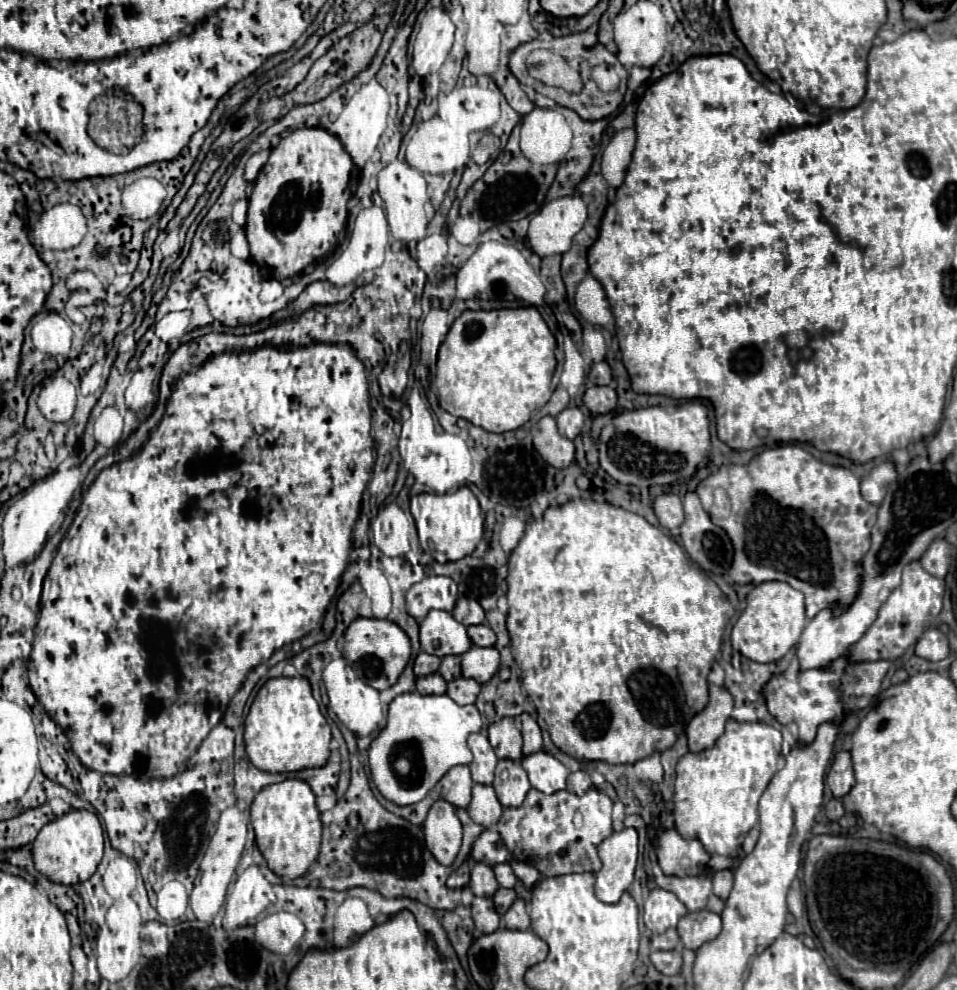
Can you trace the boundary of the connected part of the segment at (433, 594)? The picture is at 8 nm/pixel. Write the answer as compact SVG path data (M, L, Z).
M438 575L424 577L420 583L412 585L406 593L408 613L414 619L422 621L432 609L452 611L456 603L456 595L452 595L450 587L452 587L450 577L438 577Z

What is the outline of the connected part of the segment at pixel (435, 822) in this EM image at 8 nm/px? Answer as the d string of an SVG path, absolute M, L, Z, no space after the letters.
M438 799L422 825L426 835L426 847L442 865L452 865L462 845L462 823L456 815L456 807L444 799Z

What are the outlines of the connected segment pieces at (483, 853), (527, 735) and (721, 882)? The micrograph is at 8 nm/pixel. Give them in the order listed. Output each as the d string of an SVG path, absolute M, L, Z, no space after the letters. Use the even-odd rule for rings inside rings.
M484 829L482 835L472 845L472 859L494 867L498 863L510 861L510 851L506 849L498 831Z
M528 713L520 715L520 731L522 731L522 739L524 739L524 745L522 745L524 757L538 753L542 749L542 733L540 733L538 723Z
M724 869L714 873L714 895L718 895L720 899L726 899L732 891L732 869Z

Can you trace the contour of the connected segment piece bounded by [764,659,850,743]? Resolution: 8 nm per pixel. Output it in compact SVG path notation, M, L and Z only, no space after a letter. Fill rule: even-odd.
M838 659L826 671L818 671L818 669L802 671L802 673L798 673L798 677L794 681L788 681L782 675L776 675L776 677L772 677L772 681L766 683L764 695L766 695L766 701L768 701L770 713L782 725L796 723L798 725L798 741L800 743L812 743L820 723L844 717L844 707L842 707L842 703L838 699L838 691L836 689L838 689L842 671L846 669L848 663L850 663L848 659Z

